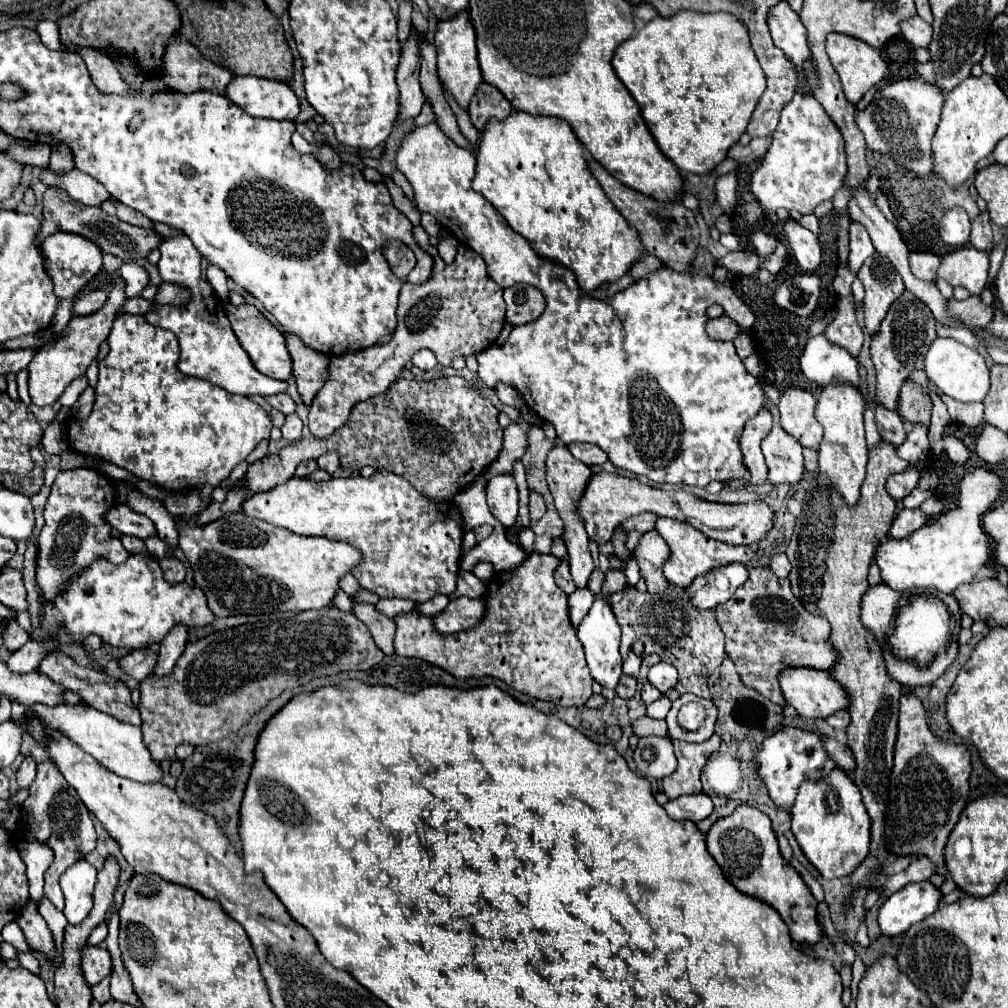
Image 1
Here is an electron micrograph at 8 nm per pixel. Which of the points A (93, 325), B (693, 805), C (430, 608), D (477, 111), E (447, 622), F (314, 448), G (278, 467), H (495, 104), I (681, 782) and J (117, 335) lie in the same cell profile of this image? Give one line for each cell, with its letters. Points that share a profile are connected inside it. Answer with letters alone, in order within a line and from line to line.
A
B
C
D H
E
F G
I
J

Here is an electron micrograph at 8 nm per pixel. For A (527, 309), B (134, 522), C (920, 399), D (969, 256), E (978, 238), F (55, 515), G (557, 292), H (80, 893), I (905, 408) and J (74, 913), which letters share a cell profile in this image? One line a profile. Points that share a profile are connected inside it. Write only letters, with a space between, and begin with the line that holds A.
A
B
C I
D
E
F
G
H J

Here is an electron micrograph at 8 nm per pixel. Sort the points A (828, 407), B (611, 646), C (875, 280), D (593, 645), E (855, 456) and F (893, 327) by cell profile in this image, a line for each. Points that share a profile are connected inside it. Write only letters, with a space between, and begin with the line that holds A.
A E
B D
C
F

